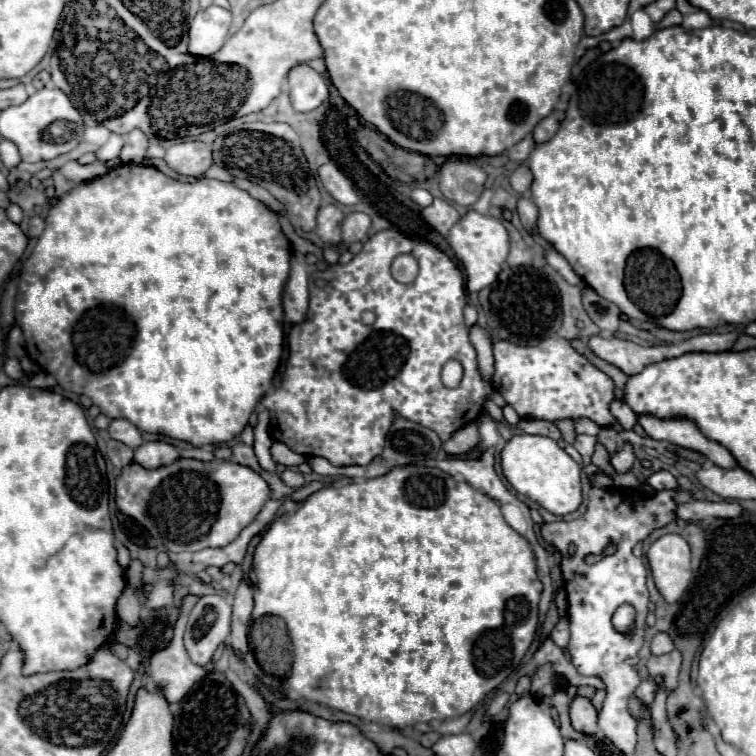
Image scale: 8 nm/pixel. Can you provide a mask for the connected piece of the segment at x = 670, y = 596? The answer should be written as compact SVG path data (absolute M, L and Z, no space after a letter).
M665 534L661 536L647 552L647 560L649 560L649 568L655 580L657 590L661 592L661 596L673 604L681 598L681 594L687 590L693 574L691 574L691 550L689 544L679 536L679 534Z

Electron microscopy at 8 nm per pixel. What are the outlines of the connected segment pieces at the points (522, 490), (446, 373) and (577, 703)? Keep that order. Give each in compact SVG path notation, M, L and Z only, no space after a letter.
M513 436L501 450L501 468L519 494L537 502L551 514L565 516L581 504L581 466L549 436Z
M456 360L448 361L442 369L442 382L448 388L459 386L463 376L463 368Z
M575 696L571 706L569 706L569 718L571 724L577 732L585 736L595 736L597 734L597 710L587 698Z

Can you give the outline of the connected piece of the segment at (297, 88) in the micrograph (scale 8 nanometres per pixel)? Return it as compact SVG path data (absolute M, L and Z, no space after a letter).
M299 64L289 72L289 88L297 112L315 110L329 96L327 80L307 64Z

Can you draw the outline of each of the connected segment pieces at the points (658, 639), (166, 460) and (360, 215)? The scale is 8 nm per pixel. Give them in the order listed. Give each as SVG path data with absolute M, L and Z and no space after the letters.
M659 632L653 640L651 640L651 652L653 654L667 654L673 650L673 642L665 632Z
M145 442L135 450L135 462L143 468L159 468L173 464L179 458L175 446L167 442Z
M351 212L345 216L341 230L343 230L343 242L353 244L353 242L365 242L369 238L369 228L371 228L371 218L365 212Z

